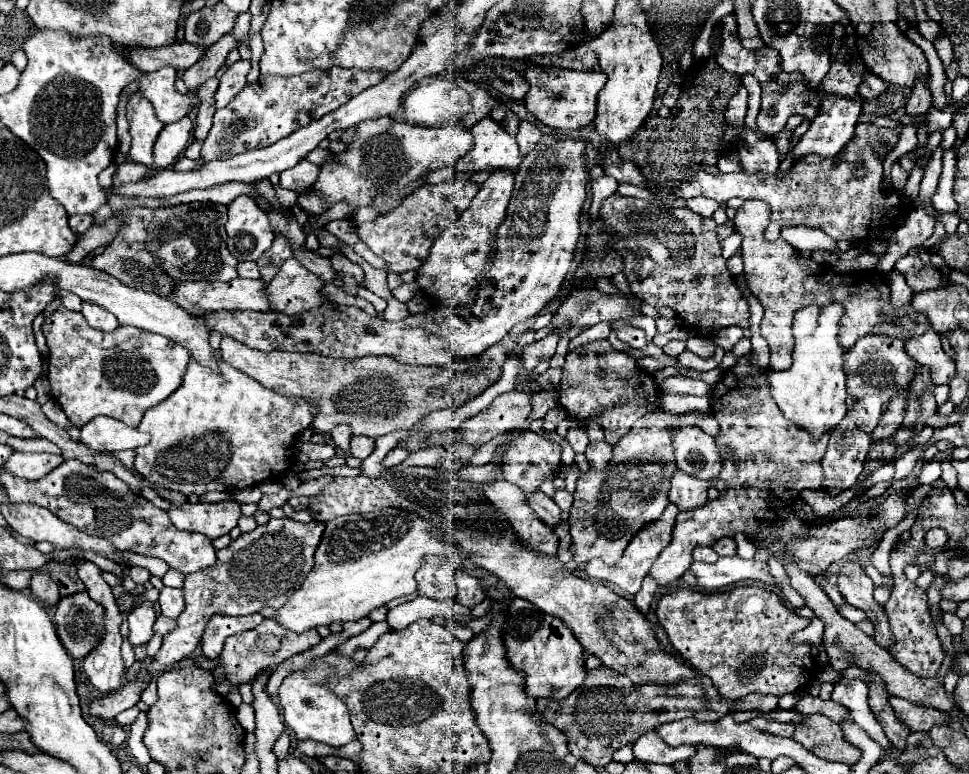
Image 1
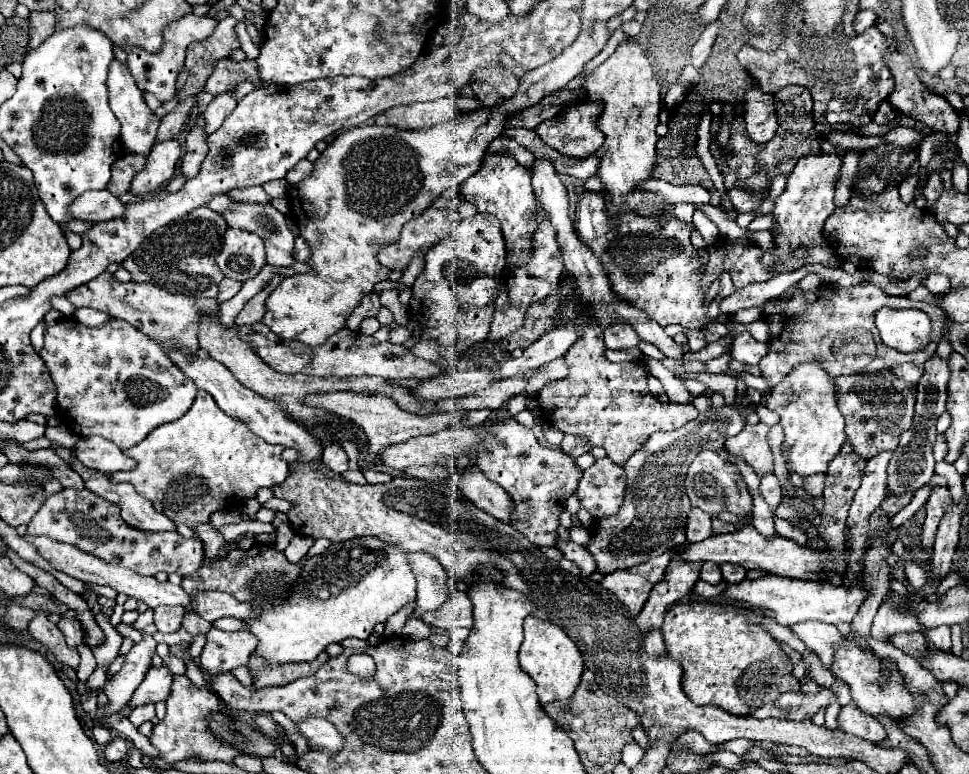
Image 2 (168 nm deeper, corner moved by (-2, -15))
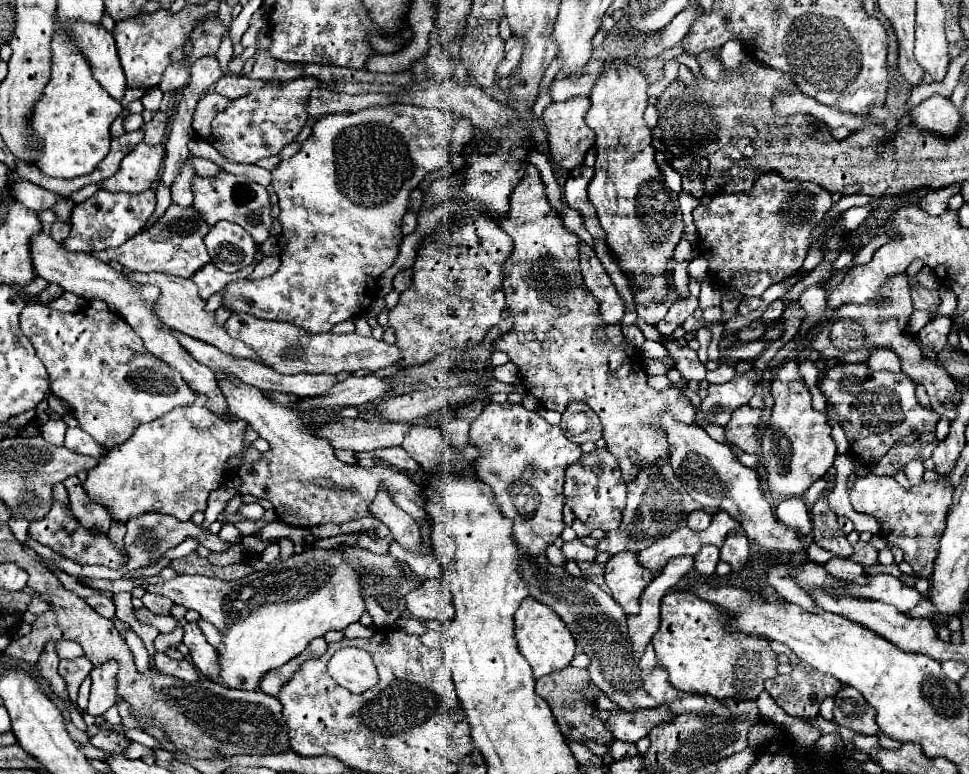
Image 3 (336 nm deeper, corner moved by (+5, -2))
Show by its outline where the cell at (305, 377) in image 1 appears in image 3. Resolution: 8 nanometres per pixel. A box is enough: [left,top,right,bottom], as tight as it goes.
[131,273,259,363]

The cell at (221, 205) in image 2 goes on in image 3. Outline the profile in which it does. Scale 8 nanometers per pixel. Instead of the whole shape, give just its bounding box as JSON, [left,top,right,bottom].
[171,161,195,207]

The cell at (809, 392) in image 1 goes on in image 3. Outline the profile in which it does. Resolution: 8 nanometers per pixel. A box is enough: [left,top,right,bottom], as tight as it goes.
[759,361,837,497]

